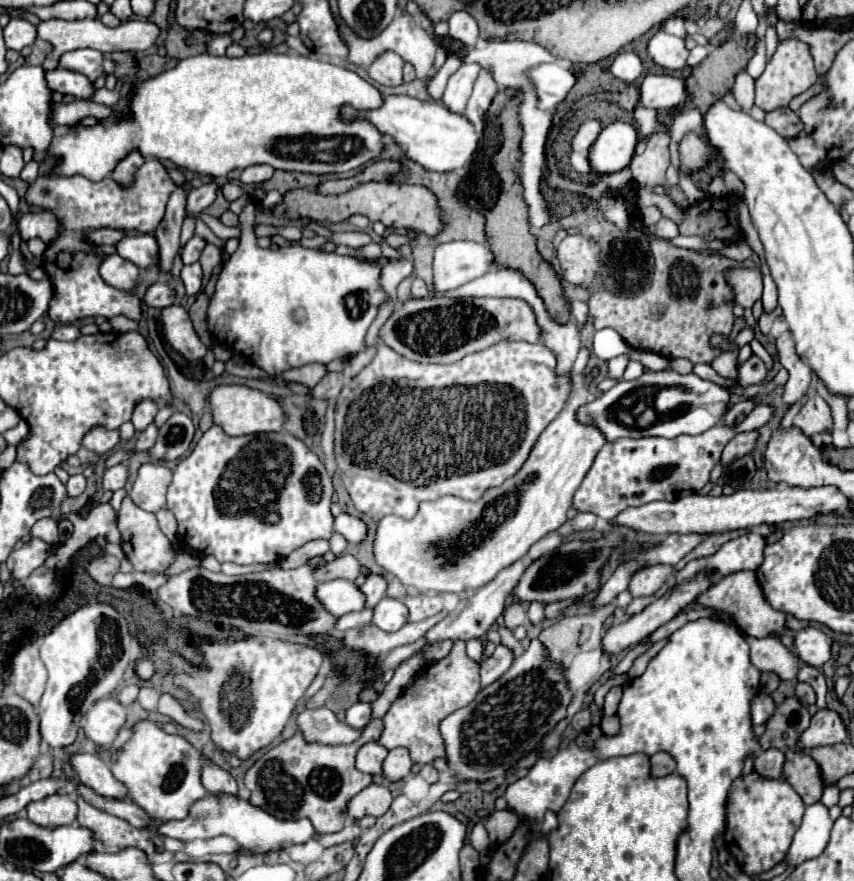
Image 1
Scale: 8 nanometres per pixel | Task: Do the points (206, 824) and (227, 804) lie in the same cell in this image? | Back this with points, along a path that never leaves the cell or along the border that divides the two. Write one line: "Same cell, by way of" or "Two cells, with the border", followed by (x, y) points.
Same cell, by way of (220, 822)

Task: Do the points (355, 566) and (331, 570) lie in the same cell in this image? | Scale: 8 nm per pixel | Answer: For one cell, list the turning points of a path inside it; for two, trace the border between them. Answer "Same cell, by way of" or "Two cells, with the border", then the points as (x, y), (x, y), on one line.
Same cell, by way of (343, 566)

